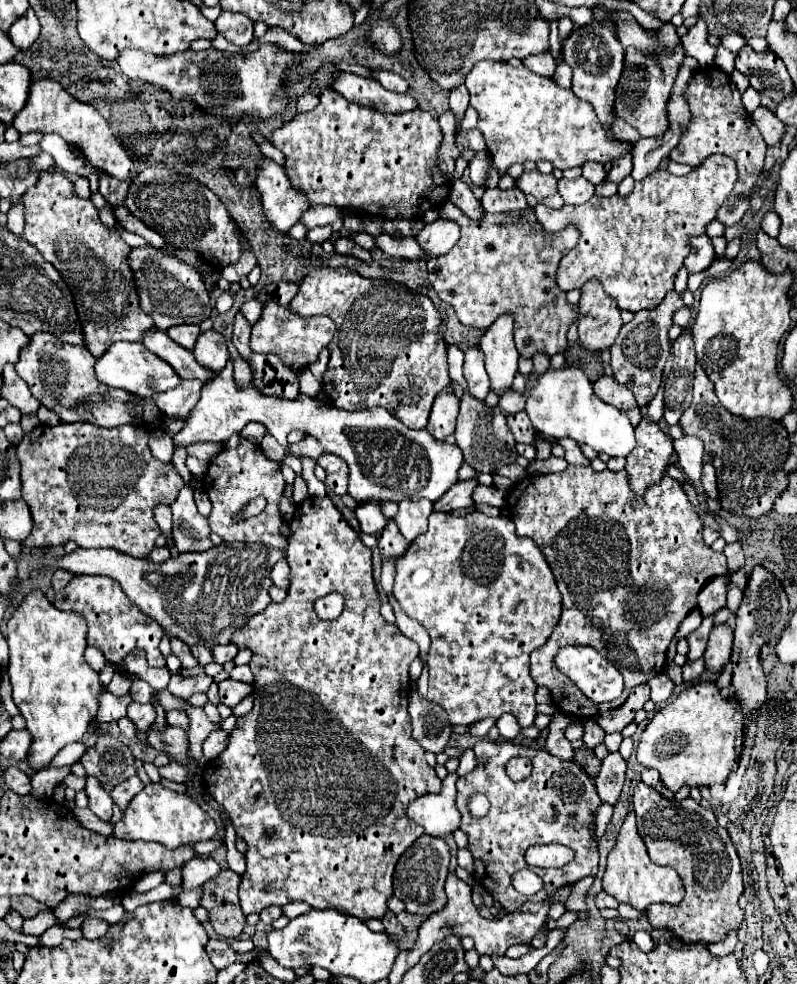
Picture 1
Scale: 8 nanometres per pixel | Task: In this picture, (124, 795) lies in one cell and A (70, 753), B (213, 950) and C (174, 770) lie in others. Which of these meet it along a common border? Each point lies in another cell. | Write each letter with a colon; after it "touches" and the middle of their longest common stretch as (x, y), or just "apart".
A: apart
B: apart
C: apart

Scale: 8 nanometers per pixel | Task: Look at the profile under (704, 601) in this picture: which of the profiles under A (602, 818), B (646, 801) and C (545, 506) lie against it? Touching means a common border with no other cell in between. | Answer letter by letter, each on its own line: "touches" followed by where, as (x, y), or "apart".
A: apart
B: apart
C: touches (705, 584)

